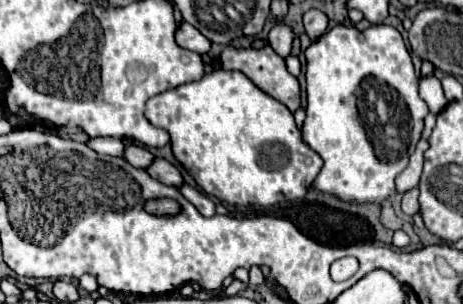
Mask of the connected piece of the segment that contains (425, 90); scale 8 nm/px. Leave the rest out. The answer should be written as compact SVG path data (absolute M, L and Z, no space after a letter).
M431 74L431 76L425 76L419 84L419 94L421 98L427 102L429 110L433 114L439 114L443 108L445 108L445 96L443 96L443 88L441 88L441 82Z

